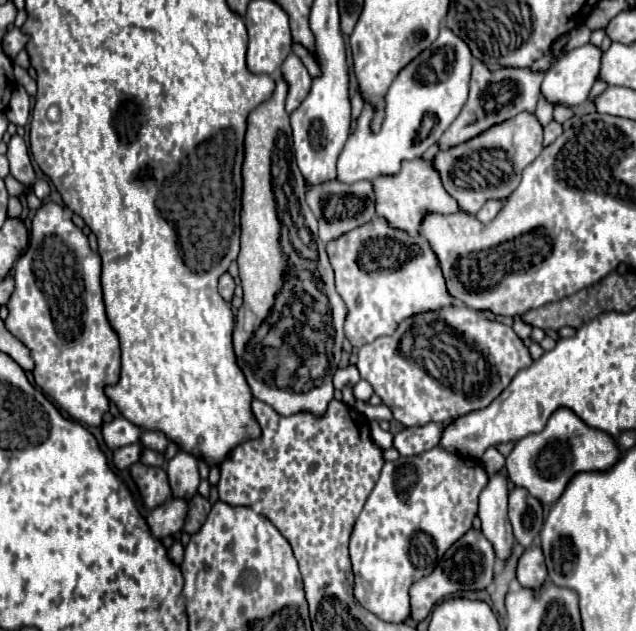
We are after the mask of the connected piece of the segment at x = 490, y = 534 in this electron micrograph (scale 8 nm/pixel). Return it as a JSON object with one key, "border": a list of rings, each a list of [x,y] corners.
{"border":[[[491,475],[487,489],[479,497],[479,519],[483,535],[493,545],[495,555],[505,563],[513,549],[513,531],[507,519],[507,479]]]}

